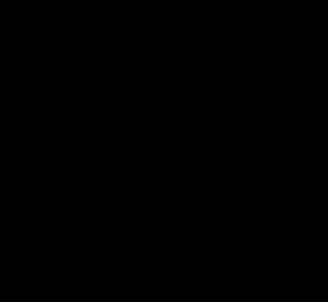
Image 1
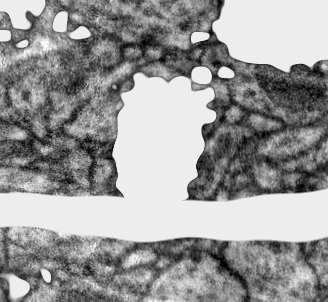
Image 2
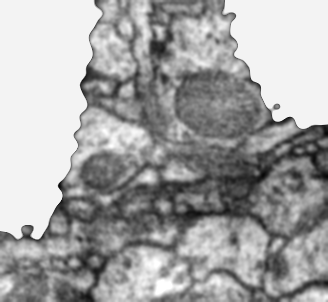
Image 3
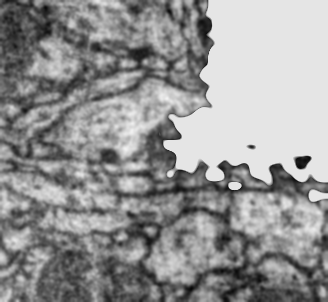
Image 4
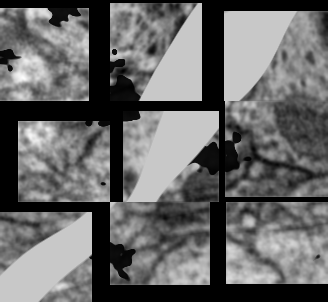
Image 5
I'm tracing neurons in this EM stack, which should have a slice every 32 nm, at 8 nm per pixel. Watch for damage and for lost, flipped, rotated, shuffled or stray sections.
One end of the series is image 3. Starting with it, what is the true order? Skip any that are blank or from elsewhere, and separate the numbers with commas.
3, 4, 5, 2

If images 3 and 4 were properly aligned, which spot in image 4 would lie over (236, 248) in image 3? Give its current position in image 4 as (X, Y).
(290, 228)

